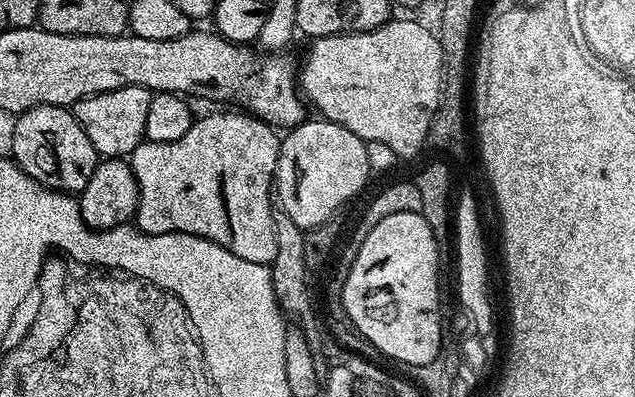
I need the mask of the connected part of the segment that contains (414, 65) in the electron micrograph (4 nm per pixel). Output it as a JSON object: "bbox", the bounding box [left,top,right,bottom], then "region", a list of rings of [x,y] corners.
{"bbox":[297,19,441,158],"region":[[[392,19],[381,27],[361,31],[360,33],[334,33],[328,37],[316,37],[310,42],[311,50],[307,53],[303,65],[301,61],[301,72],[298,74],[297,81],[301,86],[301,93],[304,98],[316,109],[318,116],[324,121],[335,121],[341,127],[353,131],[362,141],[376,141],[386,143],[395,153],[396,158],[415,157],[422,149],[425,149],[427,142],[427,132],[430,129],[430,121],[433,119],[434,112],[437,111],[439,92],[441,91],[441,43],[434,32],[427,30],[419,21],[398,21]]]}

